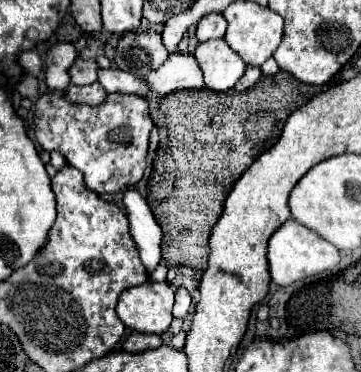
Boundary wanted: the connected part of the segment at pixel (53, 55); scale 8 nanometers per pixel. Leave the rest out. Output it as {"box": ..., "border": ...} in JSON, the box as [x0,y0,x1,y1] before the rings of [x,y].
{"box":[45,42,77,90],"border":[[[59,42],[47,50],[47,56],[45,56],[47,90],[65,90],[69,86],[67,66],[71,66],[75,58],[77,58],[77,52],[73,44],[67,44],[67,42]]]}

